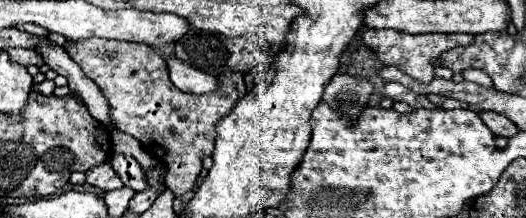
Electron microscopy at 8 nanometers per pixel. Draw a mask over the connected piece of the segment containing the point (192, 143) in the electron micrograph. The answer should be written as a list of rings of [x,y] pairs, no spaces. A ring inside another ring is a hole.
[[[89,38],[79,40],[67,48],[67,52],[109,100],[111,116],[117,128],[137,138],[143,148],[167,168],[165,186],[171,188],[175,196],[189,192],[203,170],[203,158],[211,156],[215,148],[217,122],[227,116],[237,100],[245,94],[243,74],[223,74],[219,76],[221,84],[217,92],[195,96],[185,94],[173,86],[165,60],[151,46]]]

